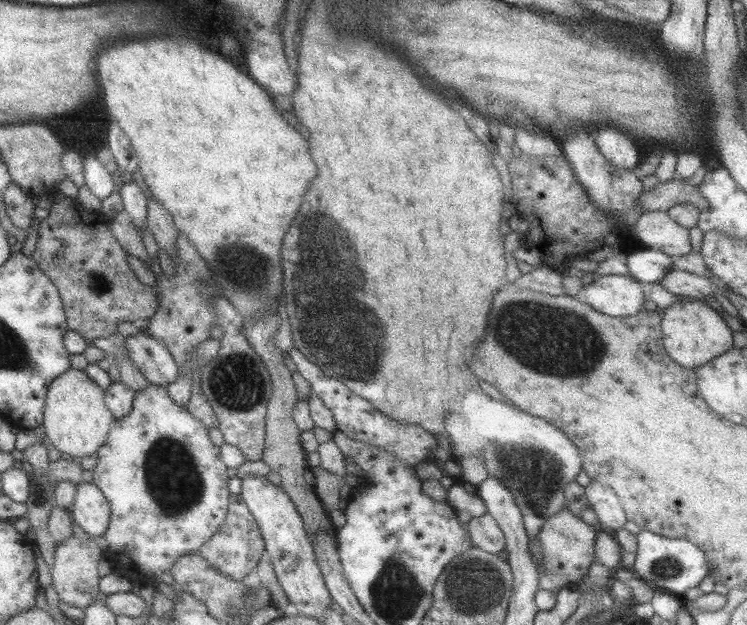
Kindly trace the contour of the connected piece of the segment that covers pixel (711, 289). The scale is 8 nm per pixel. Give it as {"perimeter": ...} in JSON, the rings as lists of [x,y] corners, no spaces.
{"perimeter":[[[675,269],[669,270],[657,284],[680,298],[691,296],[703,300],[705,295],[713,297],[717,292],[717,288],[707,277]]]}

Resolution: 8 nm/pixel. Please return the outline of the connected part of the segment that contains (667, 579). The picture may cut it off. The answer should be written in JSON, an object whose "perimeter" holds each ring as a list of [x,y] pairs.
{"perimeter":[[[640,531],[635,537],[637,550],[631,572],[650,587],[661,587],[682,596],[685,590],[699,585],[703,579],[711,574],[705,553],[689,540],[671,539],[648,531]]]}

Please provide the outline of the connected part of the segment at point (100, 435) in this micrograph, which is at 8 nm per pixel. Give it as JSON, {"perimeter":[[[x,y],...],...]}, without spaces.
{"perimeter":[[[70,366],[63,374],[55,376],[55,379],[47,387],[42,420],[46,438],[54,446],[55,450],[58,450],[61,454],[68,454],[70,457],[73,456],[77,460],[99,451],[114,421],[111,412],[107,410],[105,402],[103,402],[104,398],[105,392],[91,378],[87,378],[84,370],[77,370],[77,368]]]}

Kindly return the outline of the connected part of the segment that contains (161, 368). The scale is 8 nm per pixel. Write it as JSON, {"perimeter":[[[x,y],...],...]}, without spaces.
{"perimeter":[[[136,333],[125,338],[127,359],[137,367],[137,371],[149,384],[171,384],[179,374],[177,365],[165,343],[152,339],[149,335]]]}

